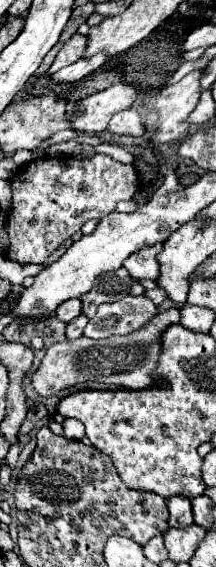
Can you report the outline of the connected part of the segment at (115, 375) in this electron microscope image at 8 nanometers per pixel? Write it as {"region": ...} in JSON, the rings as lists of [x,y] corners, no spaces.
{"region":[[[170,307],[162,313],[158,313],[152,321],[144,325],[144,329],[132,331],[128,335],[114,335],[108,339],[88,339],[88,337],[78,337],[74,341],[58,341],[52,343],[44,359],[38,367],[38,371],[32,375],[32,387],[40,397],[52,397],[60,389],[72,387],[72,385],[82,385],[82,383],[104,383],[104,385],[124,385],[126,389],[146,389],[152,383],[152,367],[158,361],[160,353],[160,343],[158,337],[160,333],[180,321],[180,309]]]}

